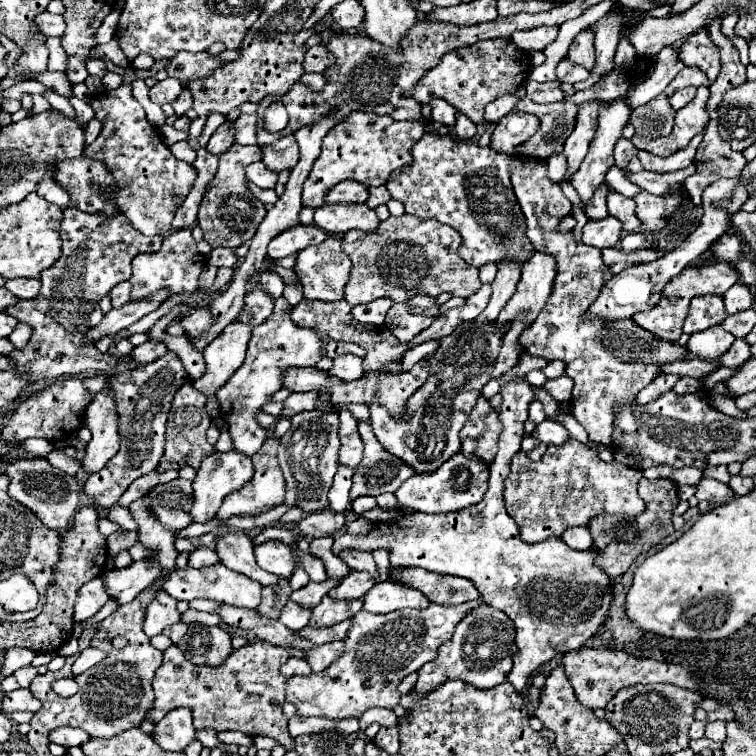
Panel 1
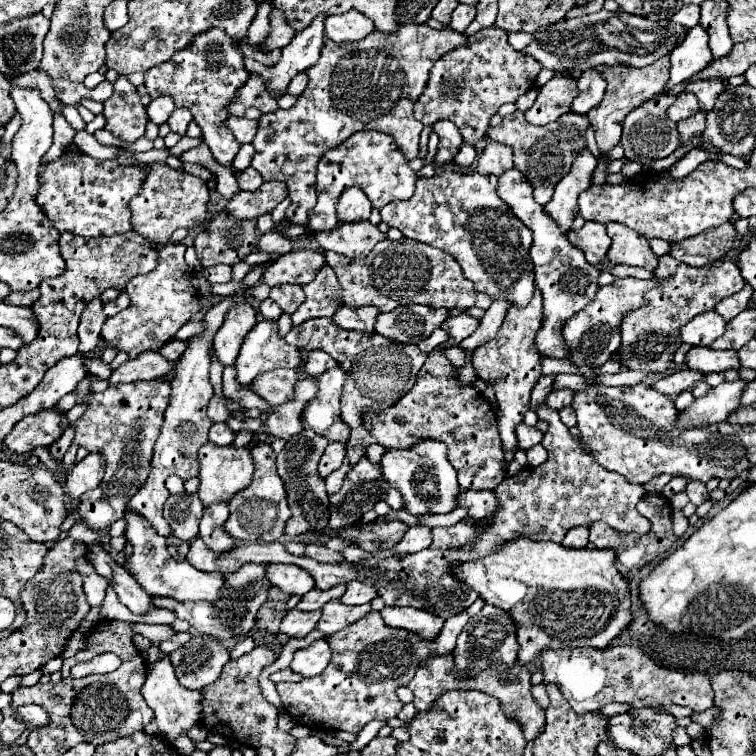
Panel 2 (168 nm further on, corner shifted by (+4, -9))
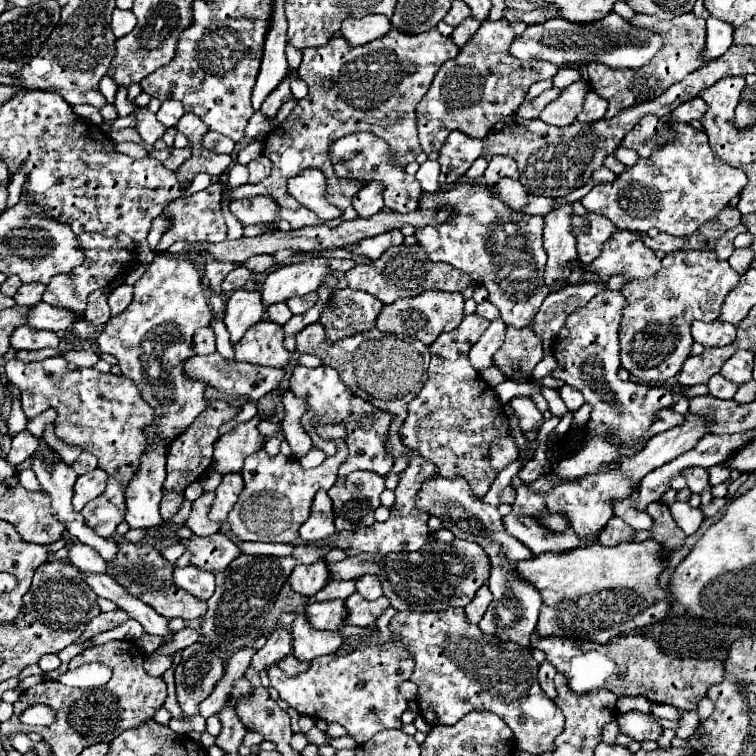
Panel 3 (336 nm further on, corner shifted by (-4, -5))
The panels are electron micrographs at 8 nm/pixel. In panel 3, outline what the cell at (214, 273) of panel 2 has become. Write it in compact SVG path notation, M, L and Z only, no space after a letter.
M244 266L232 270L232 272L224 278L224 282L222 282L222 290L224 290L226 294L230 294L230 292L242 288L244 282L250 278L250 274L252 274L252 272L248 272L248 268L244 268Z

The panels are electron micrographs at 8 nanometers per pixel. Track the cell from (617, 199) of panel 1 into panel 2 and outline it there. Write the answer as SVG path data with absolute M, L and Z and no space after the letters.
M612 222L606 228L608 228L608 236L612 238L612 246L606 258L612 264L640 266L650 272L656 270L658 258L652 254L646 238L642 238L636 230L630 230L628 226L618 224L618 222Z

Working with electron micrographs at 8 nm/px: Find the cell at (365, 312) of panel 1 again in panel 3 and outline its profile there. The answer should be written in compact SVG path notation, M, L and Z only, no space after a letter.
M344 288L334 292L332 304L322 312L320 322L326 326L328 340L334 342L338 338L376 328L376 316L382 308L384 304L376 296Z

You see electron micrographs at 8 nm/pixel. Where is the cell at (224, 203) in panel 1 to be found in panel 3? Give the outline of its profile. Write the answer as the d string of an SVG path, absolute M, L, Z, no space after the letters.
M200 252L204 258L204 276L210 280L210 288L214 292L220 292L220 284L226 278L228 272L232 272L238 264L232 262L222 262L222 260L212 260L208 252Z

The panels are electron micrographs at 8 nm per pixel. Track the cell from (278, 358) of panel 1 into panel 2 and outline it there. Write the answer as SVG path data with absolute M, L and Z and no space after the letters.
M258 322L244 338L234 368L238 370L238 382L250 386L250 382L274 368L298 368L302 364L302 352L278 338L276 322Z

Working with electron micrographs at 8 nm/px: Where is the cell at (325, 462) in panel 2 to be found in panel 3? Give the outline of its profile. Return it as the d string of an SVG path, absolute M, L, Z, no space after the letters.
M264 448L248 456L242 468L244 488L238 502L228 514L228 524L238 540L250 542L296 542L298 528L310 516L314 494L324 488L330 490L338 478L338 468L346 460L346 452L338 450L314 470L302 470L296 458L282 454L268 456Z

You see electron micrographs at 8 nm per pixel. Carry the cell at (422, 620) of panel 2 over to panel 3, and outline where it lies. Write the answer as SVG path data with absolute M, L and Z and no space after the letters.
M448 608L444 612L396 612L390 620L390 632L398 636L410 650L416 668L412 682L418 686L418 708L426 722L436 724L456 724L462 716L472 710L490 710L498 714L514 732L516 746L530 754L542 754L554 750L554 738L564 730L564 716L550 700L536 676L538 662L532 658L530 648L522 648L516 642L502 642L496 636L482 634L478 626L468 624L464 618L464 608Z

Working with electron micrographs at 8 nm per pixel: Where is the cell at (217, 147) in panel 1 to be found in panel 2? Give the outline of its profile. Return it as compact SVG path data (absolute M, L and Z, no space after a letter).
M212 28L196 34L192 44L176 52L168 64L158 64L156 68L144 72L144 86L152 100L168 94L174 98L178 108L188 108L196 124L202 128L204 142L210 146L212 156L220 164L230 164L240 150L240 144L226 128L228 106L236 98L236 92L246 84L248 76L250 74L244 68L244 54L240 52L240 40L228 36L220 28Z

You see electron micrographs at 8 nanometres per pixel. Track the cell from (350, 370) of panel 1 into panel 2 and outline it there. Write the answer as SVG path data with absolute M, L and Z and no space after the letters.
M336 366L316 376L318 392L306 404L302 426L314 430L316 434L328 438L328 442L346 444L350 438L350 428L340 418L340 394L344 386L346 372Z

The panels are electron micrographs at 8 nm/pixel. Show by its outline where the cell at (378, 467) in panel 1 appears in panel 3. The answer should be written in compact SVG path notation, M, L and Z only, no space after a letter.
M352 472L338 478L328 490L334 504L334 524L338 530L352 530L354 526L370 526L374 510L380 506L384 478L374 472Z

